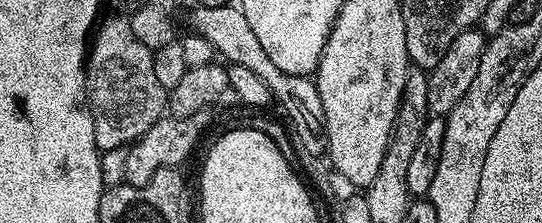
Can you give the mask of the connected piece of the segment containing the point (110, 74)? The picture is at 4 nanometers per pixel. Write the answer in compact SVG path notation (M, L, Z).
M127 17L112 18L104 26L102 24L93 39L85 67L85 91L94 122L95 144L101 151L100 165L105 185L111 186L124 180L127 147L143 137L167 111L169 91L155 77L152 53L150 48L143 46L135 37L131 21Z

